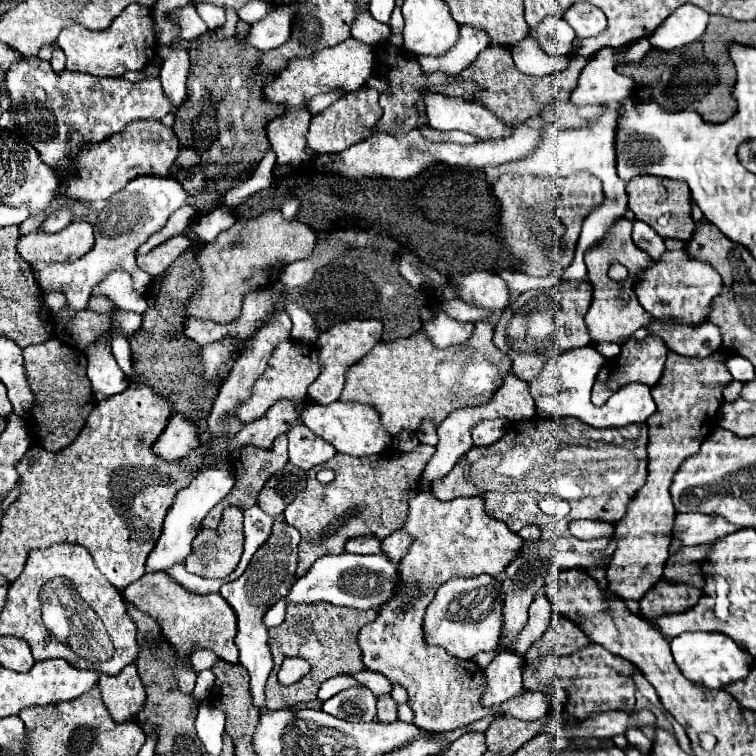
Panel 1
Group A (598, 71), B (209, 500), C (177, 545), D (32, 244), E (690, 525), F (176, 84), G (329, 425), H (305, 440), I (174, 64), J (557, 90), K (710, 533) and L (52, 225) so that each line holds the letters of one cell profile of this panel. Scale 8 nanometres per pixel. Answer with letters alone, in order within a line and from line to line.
A
B C
D
E K
F I
G
H
J
L

